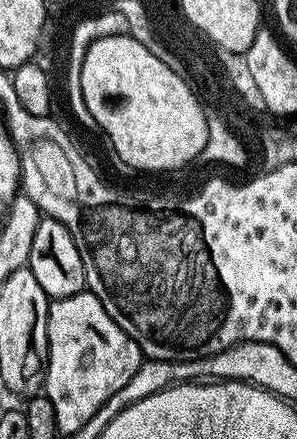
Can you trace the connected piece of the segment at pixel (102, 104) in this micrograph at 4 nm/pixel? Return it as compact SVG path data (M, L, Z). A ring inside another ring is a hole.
M133 35L99 38L83 52L81 100L89 111L89 116L101 127L103 135L109 139L113 152L125 160L129 168L149 168L180 164L193 158L203 143L203 121L200 102L189 89L187 82L151 54L147 47L137 42Z

